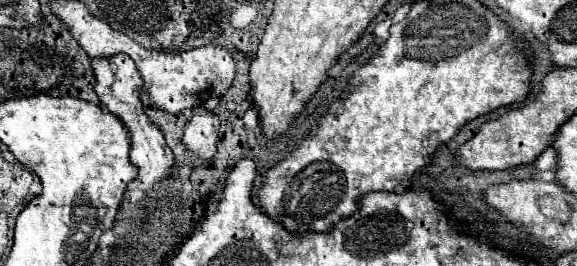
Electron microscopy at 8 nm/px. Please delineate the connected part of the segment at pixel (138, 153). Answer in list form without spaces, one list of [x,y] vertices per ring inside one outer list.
[[[114,54],[108,58],[92,58],[92,70],[96,76],[94,90],[96,90],[102,106],[108,108],[112,114],[116,114],[126,124],[126,128],[130,130],[130,136],[132,136],[130,160],[138,166],[138,176],[136,176],[136,180],[130,182],[128,190],[142,188],[144,192],[150,192],[152,188],[158,188],[160,180],[170,174],[170,168],[174,164],[174,154],[168,148],[162,130],[156,124],[152,124],[152,120],[146,116],[146,110],[140,100],[142,76],[140,76],[136,64],[126,54]]]

